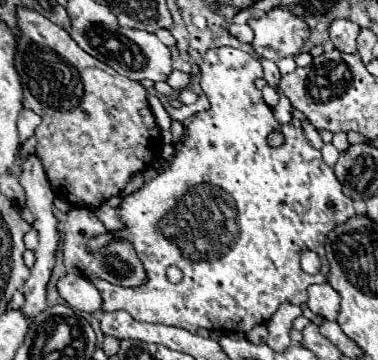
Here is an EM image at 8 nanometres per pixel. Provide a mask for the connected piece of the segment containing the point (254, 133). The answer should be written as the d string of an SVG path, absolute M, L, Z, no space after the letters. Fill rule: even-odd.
M211 48L205 56L203 56L203 66L201 66L201 88L205 92L205 96L209 98L211 102L211 108L207 112L199 112L193 116L193 120L187 124L185 128L185 138L181 140L181 146L177 148L171 164L167 164L165 170L161 170L153 180L145 182L139 190L135 190L133 194L125 196L123 202L119 204L117 212L119 212L119 218L123 222L123 228L121 230L115 230L115 232L107 232L103 236L95 236L87 242L87 248L91 252L111 244L111 240L127 240L133 244L139 260L143 262L143 268L147 272L147 284L141 284L139 288L119 288L117 284L111 284L107 280L99 280L99 278L89 278L95 288L99 288L101 292L101 298L103 298L103 304L101 304L101 312L115 312L115 310L127 310L135 320L139 322L157 322L157 324L165 324L165 326L177 326L177 328L183 328L183 330L189 330L189 332L195 332L199 328L207 328L207 330L227 330L227 332L249 332L253 326L261 324L261 322L267 322L275 312L277 308L283 304L283 302L291 302L291 304L303 304L307 300L307 288L311 284L323 284L327 282L327 272L329 272L329 264L325 260L325 250L323 250L323 244L325 244L325 238L327 234L339 226L339 224L345 224L351 216L355 216L355 208L353 208L353 200L343 196L341 192L341 184L337 182L335 174L333 174L333 168L329 168L323 158L321 158L321 152L315 150L303 136L301 128L295 128L293 124L279 124L275 118L273 118L273 112L271 108L265 104L261 92L255 88L255 80L263 76L263 68L259 64L257 58L253 58L251 54L243 52L243 50L237 50L237 48ZM271 132L281 132L285 142L281 146L271 146L269 144L269 134ZM305 250L313 250L317 252L317 256L321 258L321 270L317 274L307 274L301 270L301 254ZM169 266L177 266L181 272L183 272L183 278L179 282L169 282L167 280L167 268Z

